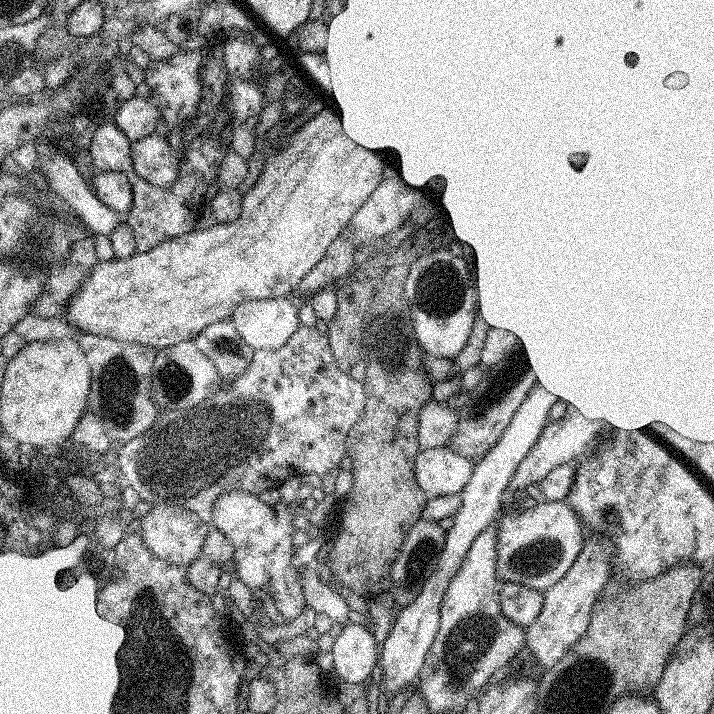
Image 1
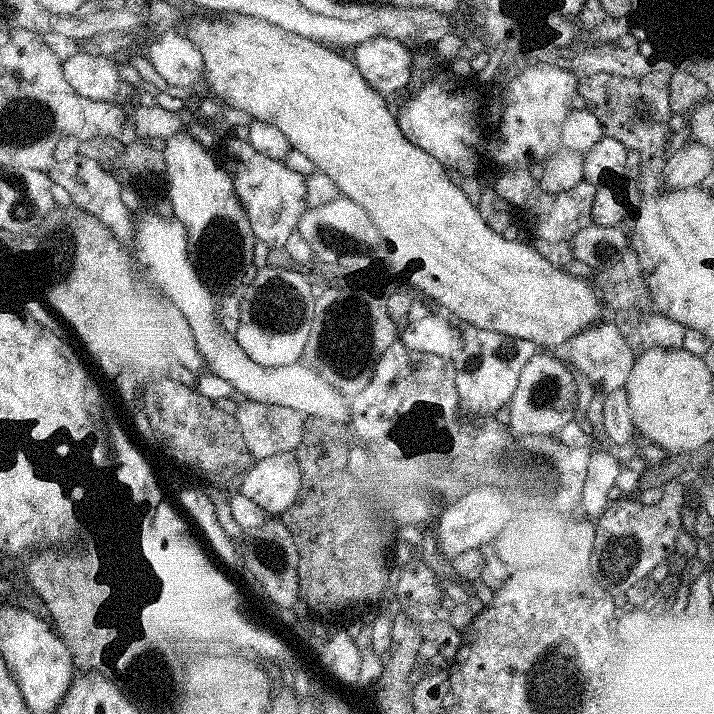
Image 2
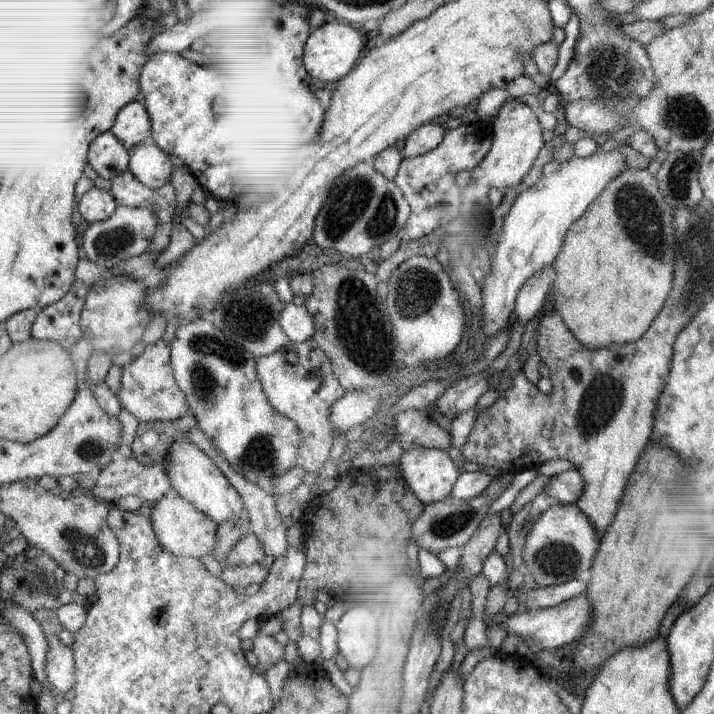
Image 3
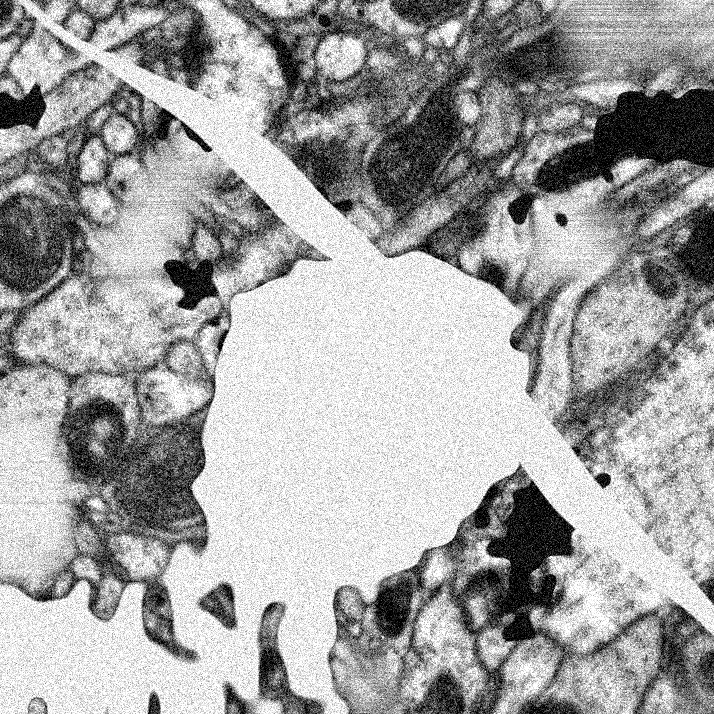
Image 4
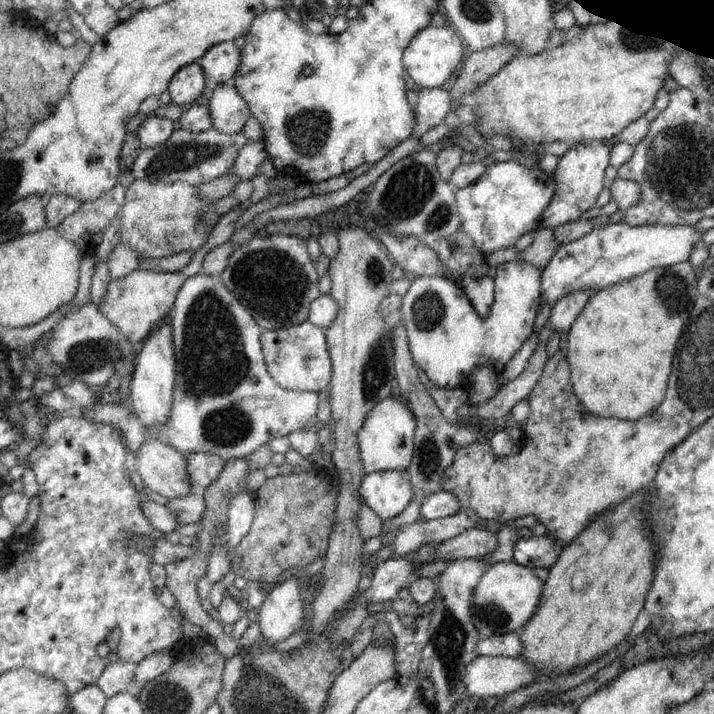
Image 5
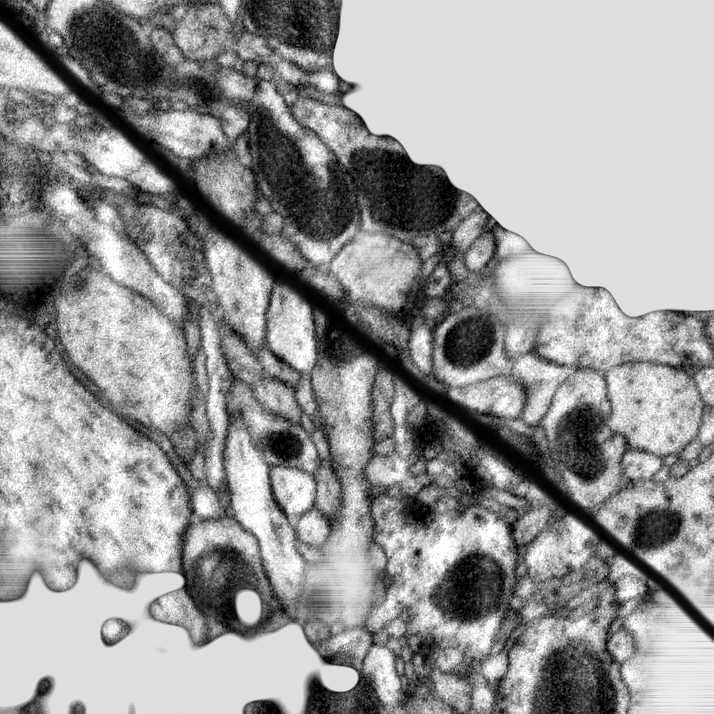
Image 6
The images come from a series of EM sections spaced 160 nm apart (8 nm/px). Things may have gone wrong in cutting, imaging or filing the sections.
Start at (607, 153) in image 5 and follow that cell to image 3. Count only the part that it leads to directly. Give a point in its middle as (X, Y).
(517, 136)

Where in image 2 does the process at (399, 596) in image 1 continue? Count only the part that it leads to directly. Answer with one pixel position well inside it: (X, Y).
(266, 550)

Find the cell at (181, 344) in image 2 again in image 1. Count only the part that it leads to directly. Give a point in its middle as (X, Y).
(503, 338)

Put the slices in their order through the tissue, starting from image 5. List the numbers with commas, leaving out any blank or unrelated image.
5, 3, 2, 1, 4, 6

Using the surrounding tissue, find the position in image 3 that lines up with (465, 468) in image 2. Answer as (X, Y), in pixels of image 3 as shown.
(241, 462)

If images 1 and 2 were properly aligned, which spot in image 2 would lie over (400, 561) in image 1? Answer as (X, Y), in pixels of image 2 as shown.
(302, 583)

